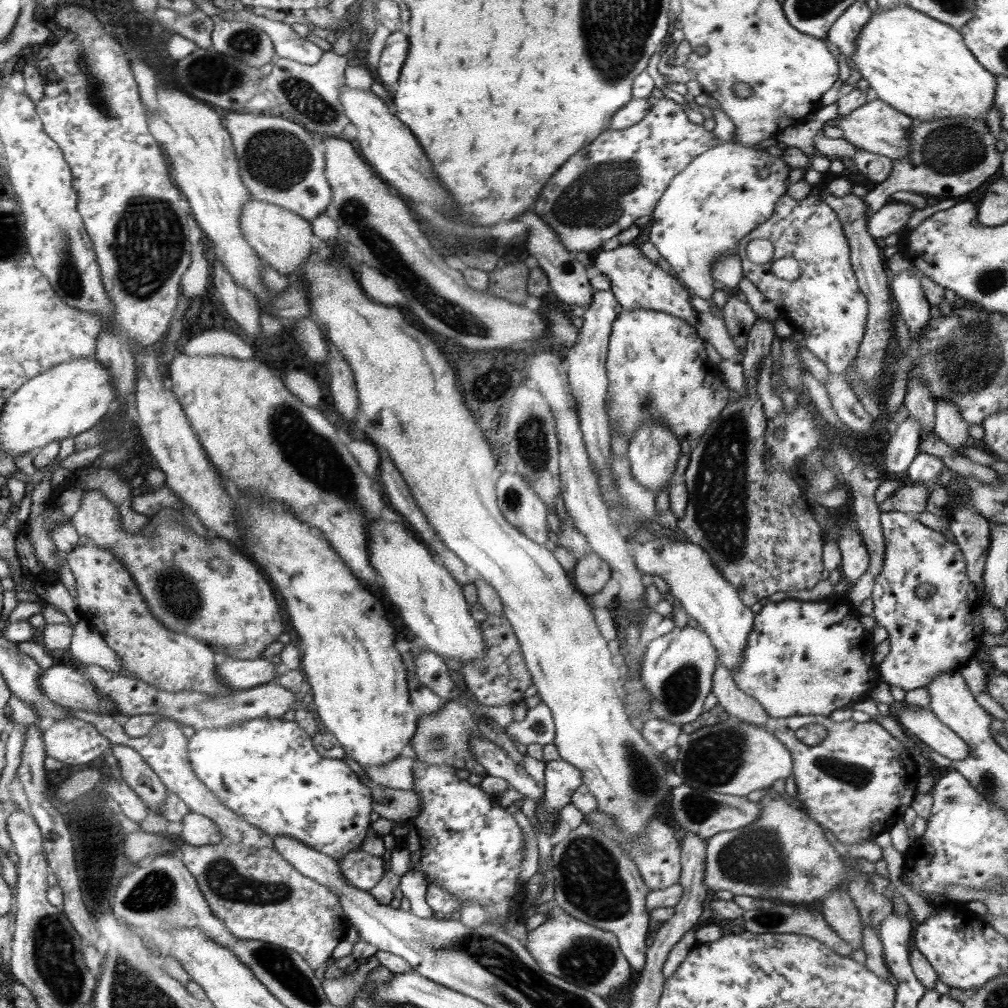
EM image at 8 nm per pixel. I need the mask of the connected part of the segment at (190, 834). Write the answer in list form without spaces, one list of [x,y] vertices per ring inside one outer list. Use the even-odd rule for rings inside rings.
[[[190,813],[182,818],[181,824],[183,827],[181,831],[182,839],[190,845],[218,844],[222,838],[220,829],[206,816]]]

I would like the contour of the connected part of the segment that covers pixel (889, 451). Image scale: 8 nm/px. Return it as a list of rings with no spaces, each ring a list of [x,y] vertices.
[[[907,417],[901,425],[898,425],[896,433],[890,437],[883,453],[887,477],[898,478],[898,474],[904,474],[908,471],[910,464],[920,453],[921,432],[920,423],[910,417]]]

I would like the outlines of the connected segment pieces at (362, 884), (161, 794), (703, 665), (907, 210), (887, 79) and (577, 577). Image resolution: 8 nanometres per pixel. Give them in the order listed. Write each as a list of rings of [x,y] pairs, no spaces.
[[[360,847],[337,860],[342,876],[354,887],[369,892],[382,880],[385,864],[382,858],[370,855]]]
[[[111,744],[109,752],[118,762],[123,782],[144,800],[150,813],[160,815],[160,808],[165,805],[167,788],[152,767],[131,746]]]
[[[688,626],[682,628],[674,627],[672,632],[664,634],[664,636],[656,636],[655,639],[652,639],[647,646],[646,653],[641,662],[641,668],[639,670],[639,673],[641,674],[641,681],[646,684],[646,690],[651,694],[651,712],[660,720],[667,720],[668,722],[675,722],[676,724],[682,724],[683,726],[688,727],[690,722],[696,721],[697,718],[704,712],[702,706],[704,706],[704,700],[706,700],[706,696],[708,696],[712,690],[712,677],[718,665],[720,665],[718,653],[713,647],[710,637],[700,627],[699,629]]]
[[[891,200],[867,218],[868,232],[882,241],[886,236],[903,230],[914,210],[916,208],[908,203]]]
[[[903,1],[894,8],[874,10],[855,42],[851,59],[856,70],[871,86],[874,97],[903,112],[910,119],[934,121],[936,118],[968,117],[986,119],[986,112],[994,105],[995,76],[988,72],[965,45],[959,30],[936,20],[926,13],[914,10]]]
[[[594,551],[577,560],[573,575],[574,586],[585,596],[600,592],[611,578],[609,564]]]

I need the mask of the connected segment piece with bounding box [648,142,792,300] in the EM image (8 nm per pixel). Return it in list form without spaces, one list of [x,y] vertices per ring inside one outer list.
[[[720,142],[718,145],[714,146],[714,148],[695,156],[694,160],[691,160],[690,164],[669,182],[668,188],[663,192],[663,195],[660,197],[658,204],[656,204],[655,209],[651,214],[652,226],[650,228],[651,231],[648,240],[658,249],[662,258],[665,258],[668,261],[668,264],[671,264],[672,268],[676,271],[677,278],[687,289],[690,288],[690,290],[694,290],[694,294],[700,298],[711,300],[711,296],[715,291],[715,278],[712,276],[712,269],[714,268],[715,262],[717,262],[721,254],[733,254],[733,252],[737,250],[739,240],[742,240],[745,236],[749,236],[750,232],[755,228],[758,228],[759,224],[766,222],[766,220],[774,214],[774,207],[778,202],[778,199],[783,194],[786,194],[789,185],[788,173],[791,169],[792,168],[781,158],[770,155],[766,150],[747,147],[740,143]]]

